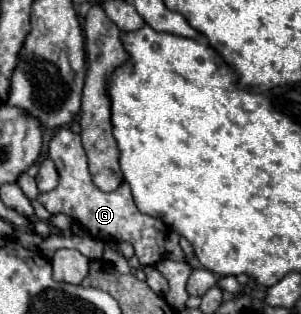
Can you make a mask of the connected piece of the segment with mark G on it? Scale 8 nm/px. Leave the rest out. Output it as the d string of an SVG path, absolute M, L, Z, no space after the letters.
M61 128L53 136L53 140L49 142L49 156L59 170L59 186L51 192L39 194L39 202L51 214L63 212L63 214L71 216L75 222L79 222L97 240L107 240L107 236L109 236L117 242L129 242L135 250L135 256L145 266L159 264L165 258L163 238L167 234L167 226L159 218L147 216L147 214L137 210L127 182L123 182L117 190L113 190L109 194L101 192L93 184L89 168L87 168L87 156L85 156L79 134L73 134L71 130Z

